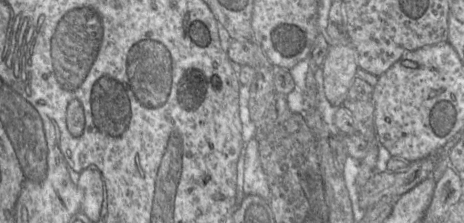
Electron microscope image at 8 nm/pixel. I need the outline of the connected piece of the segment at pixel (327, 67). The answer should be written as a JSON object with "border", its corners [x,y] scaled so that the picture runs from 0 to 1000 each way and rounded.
{"border":[[[756,193],[713,202],[692,300],[700,430],[716,475],[733,480],[767,345],[772,242]]]}

